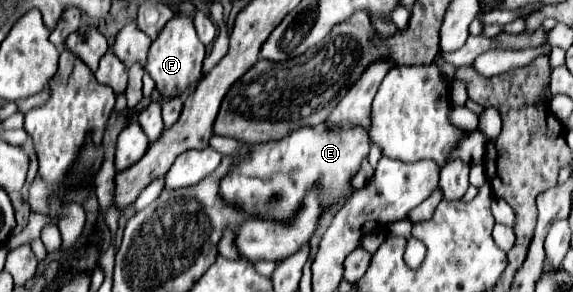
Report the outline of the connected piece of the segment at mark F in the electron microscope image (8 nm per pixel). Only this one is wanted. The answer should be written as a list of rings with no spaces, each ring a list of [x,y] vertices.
[[[172,17],[164,29],[160,31],[158,39],[152,41],[152,47],[148,51],[146,71],[156,83],[156,89],[162,97],[178,97],[182,95],[198,77],[202,77],[202,61],[206,57],[206,47],[196,35],[194,23],[190,17]]]

